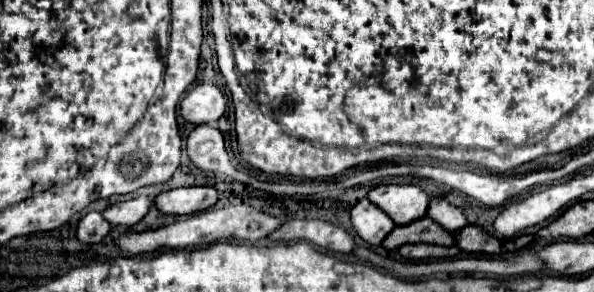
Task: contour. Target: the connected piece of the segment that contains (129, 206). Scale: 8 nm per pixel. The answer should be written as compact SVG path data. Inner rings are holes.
M140 195L136 199L122 201L122 203L108 207L102 215L112 225L134 225L148 213L150 207L152 207L152 199L146 195Z

